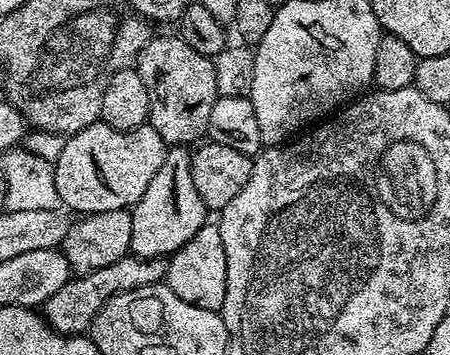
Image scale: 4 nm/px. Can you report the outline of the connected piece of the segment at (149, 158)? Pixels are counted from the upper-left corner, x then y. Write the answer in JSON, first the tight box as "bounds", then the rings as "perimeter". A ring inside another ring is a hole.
{"bounds":[55,122,167,214],"perimeter":[[[104,122],[79,130],[62,144],[65,145],[62,146],[57,160],[55,159],[55,187],[59,190],[62,205],[73,214],[132,209],[139,202],[139,198],[143,198],[143,190],[147,190],[151,178],[159,174],[159,166],[163,166],[167,151],[165,140],[153,128],[142,126],[127,130],[113,129]]]}

